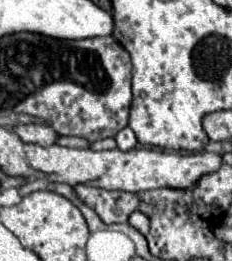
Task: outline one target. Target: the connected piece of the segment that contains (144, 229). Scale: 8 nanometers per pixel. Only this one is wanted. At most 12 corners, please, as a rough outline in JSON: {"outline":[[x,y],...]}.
{"outline":[[141,211],[129,215],[129,223],[143,235],[149,233],[149,217]]}

